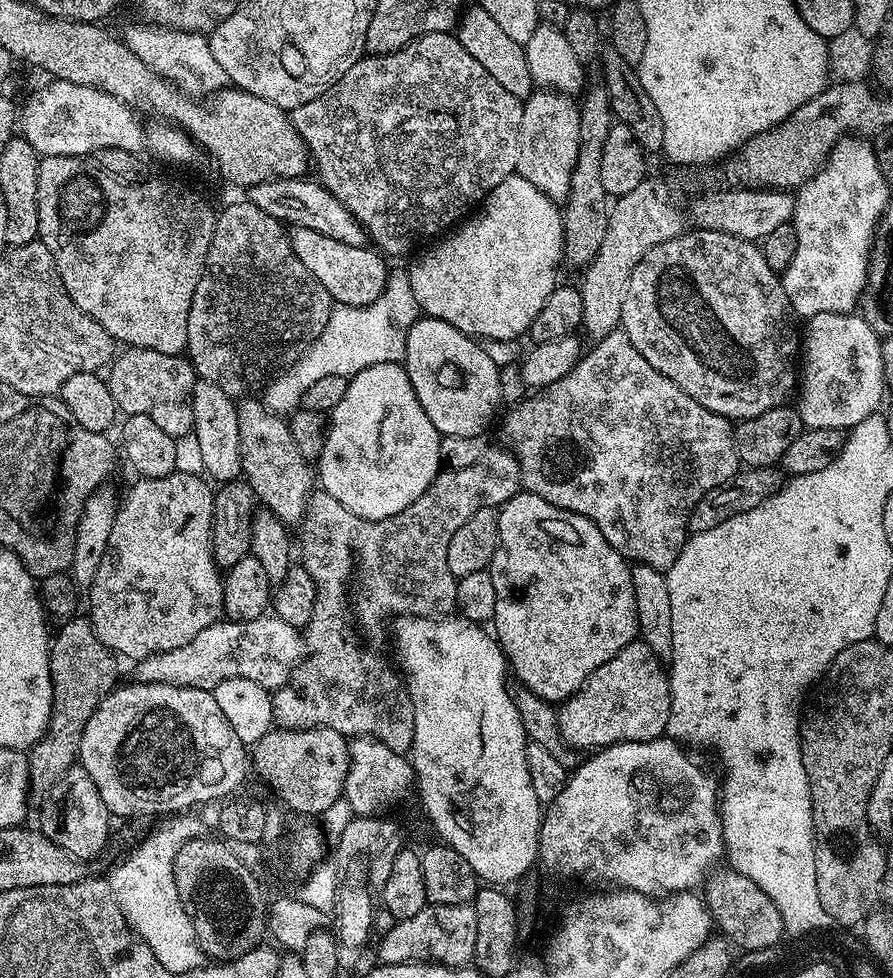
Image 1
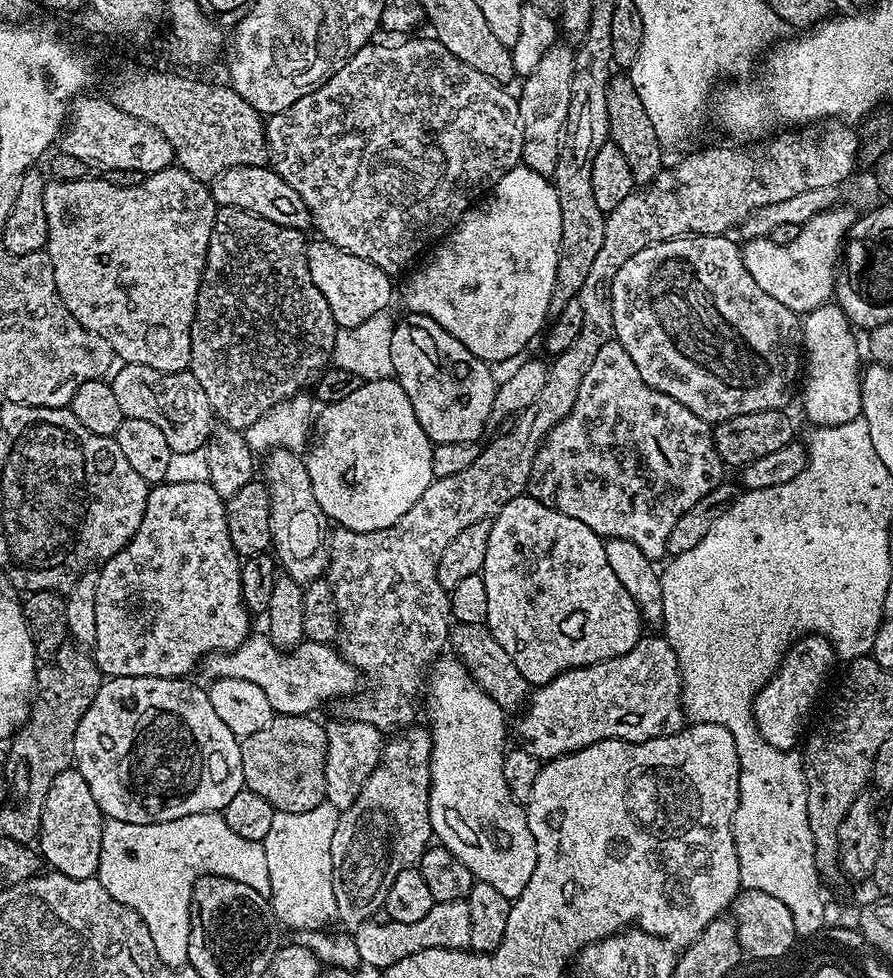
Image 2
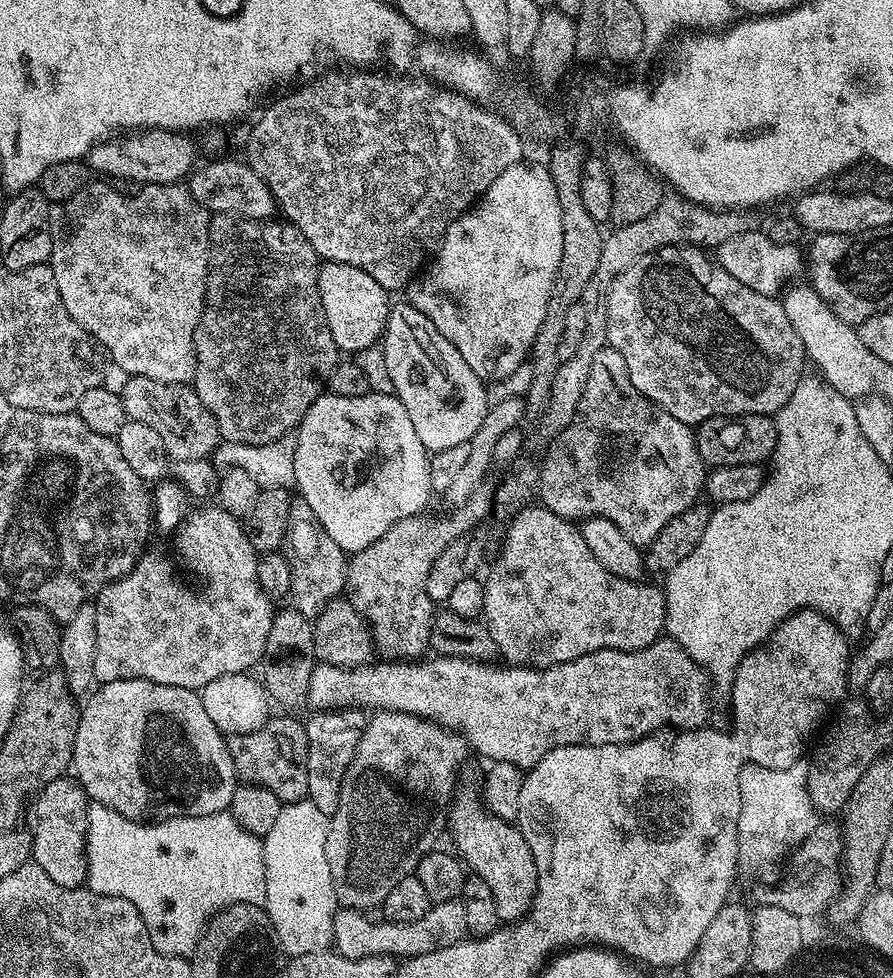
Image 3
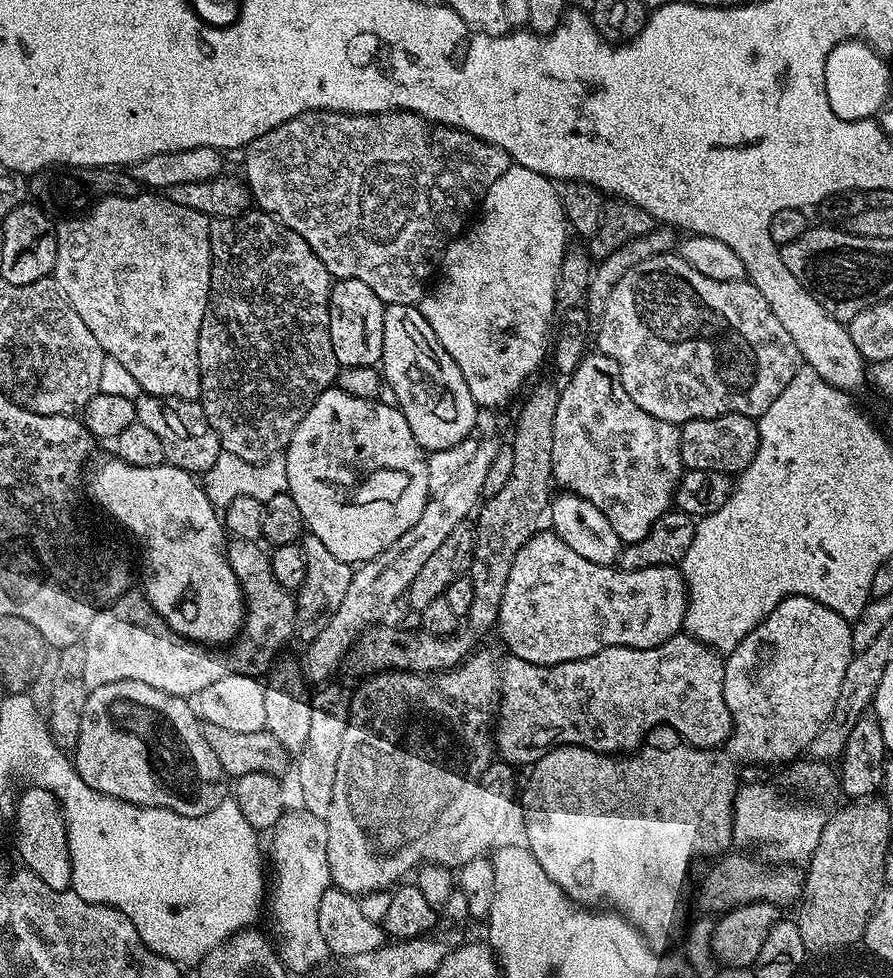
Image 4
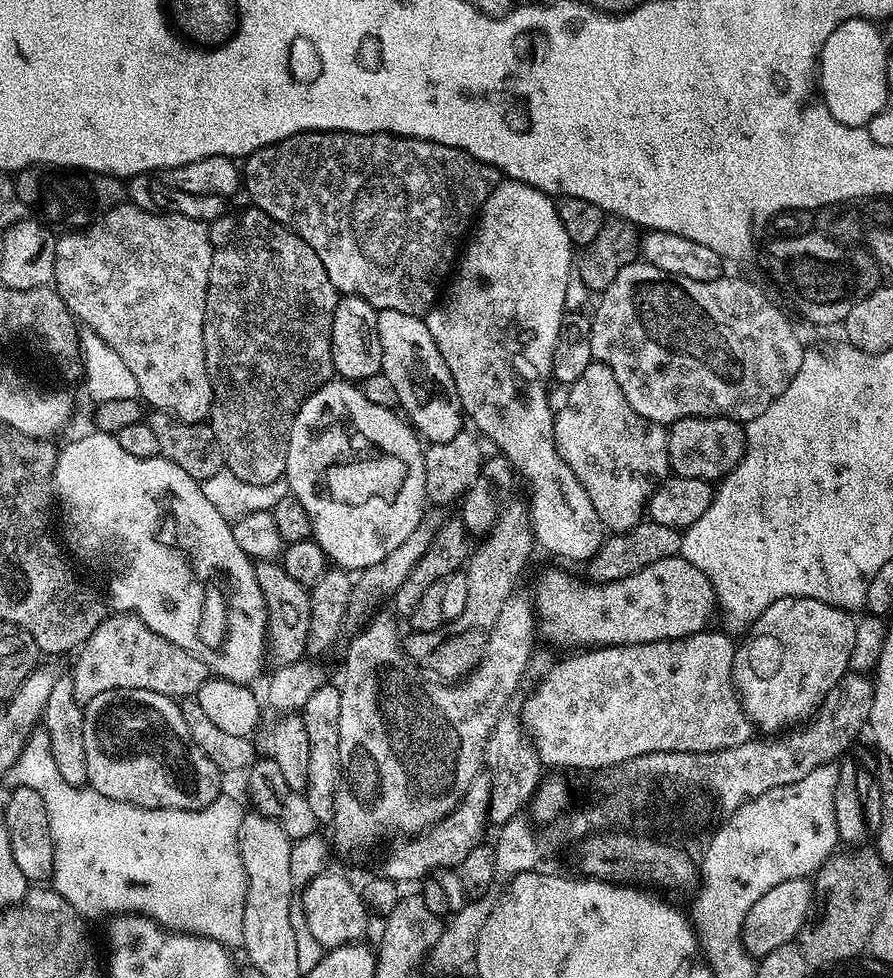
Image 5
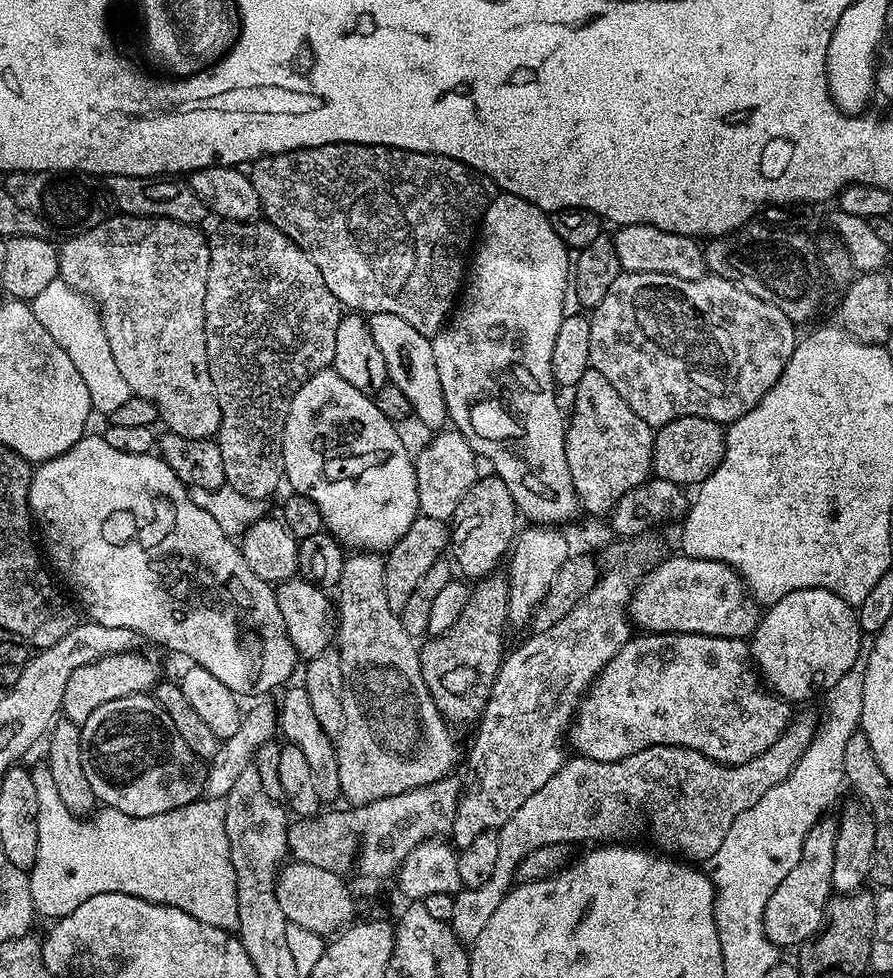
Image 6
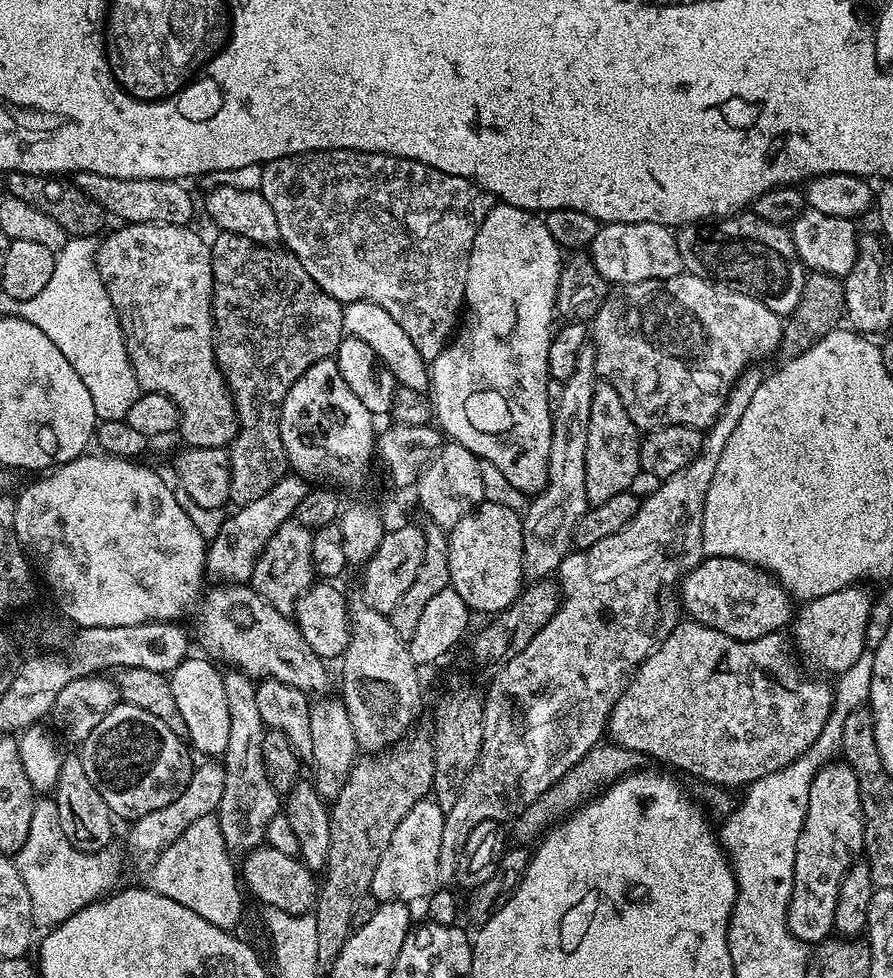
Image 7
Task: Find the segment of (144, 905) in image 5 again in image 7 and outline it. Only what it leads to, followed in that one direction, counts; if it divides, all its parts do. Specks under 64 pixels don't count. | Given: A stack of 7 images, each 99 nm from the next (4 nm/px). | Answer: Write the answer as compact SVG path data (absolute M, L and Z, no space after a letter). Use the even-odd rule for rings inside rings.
M37 799L26 844L14 854L16 869L30 894L33 925L41 924L44 930L54 928L87 904L101 899L116 880L116 860L110 853L108 850L81 852L62 830L55 799ZM215 815L203 816L198 818L198 822L186 826L184 833L156 859L155 864L151 865L150 887L153 892L162 894L166 898L174 898L174 902L182 902L182 906L186 906L186 910L194 910L194 914L198 914L198 918L206 918L206 922L219 928L236 930L240 919L244 916L244 900L240 897L242 884L238 879L238 868L237 865L236 868L232 865L231 859L233 860L233 857L222 838L220 823L217 822Z

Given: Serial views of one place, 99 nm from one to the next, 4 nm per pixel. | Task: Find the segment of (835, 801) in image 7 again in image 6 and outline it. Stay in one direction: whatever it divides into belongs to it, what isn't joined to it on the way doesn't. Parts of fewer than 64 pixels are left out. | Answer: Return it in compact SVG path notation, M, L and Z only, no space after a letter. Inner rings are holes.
M821 819L806 838L802 858L786 878L782 878L782 886L770 894L770 902L766 904L764 929L766 936L777 948L795 949L810 937L815 936L824 927L824 911L828 909L828 901L834 895L832 875L834 874L834 842L836 841L835 819Z

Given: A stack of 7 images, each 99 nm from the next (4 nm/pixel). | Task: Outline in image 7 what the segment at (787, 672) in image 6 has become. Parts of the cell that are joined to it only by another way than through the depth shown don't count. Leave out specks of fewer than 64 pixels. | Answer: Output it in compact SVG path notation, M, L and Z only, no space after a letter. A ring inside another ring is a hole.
M860 586L843 588L801 603L795 609L790 623L790 633L792 632L793 636L791 639L794 641L799 659L809 669L817 668L812 669L817 673L843 674L846 670L850 670L850 666L854 666L854 662L858 662L858 658L862 658L862 654L866 651L864 647L866 622L870 618L870 606L873 602L873 597L867 596L862 589Z

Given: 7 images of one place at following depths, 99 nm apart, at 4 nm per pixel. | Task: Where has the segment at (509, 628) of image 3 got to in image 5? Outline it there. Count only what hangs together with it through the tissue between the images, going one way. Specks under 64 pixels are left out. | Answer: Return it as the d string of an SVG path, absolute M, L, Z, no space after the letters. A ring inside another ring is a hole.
M671 556L670 558L662 558L658 562L650 562L650 566L646 566L642 570L638 570L634 574L630 574L621 580L614 582L606 582L605 584L597 584L589 582L582 578L578 582L568 572L563 572L560 568L548 568L541 574L536 582L536 592L534 591L534 607L536 609L536 619L538 621L538 632L541 637L544 636L552 644L565 644L566 647L572 648L568 650L588 650L593 646L607 646L610 644L645 644L646 642L658 642L659 640L677 640L678 638L686 638L693 636L696 632L703 632L709 627L708 619L718 612L716 603L716 591L710 582L710 578L706 574L702 574L702 570L698 570L698 566L694 566L690 562L686 562L683 556Z

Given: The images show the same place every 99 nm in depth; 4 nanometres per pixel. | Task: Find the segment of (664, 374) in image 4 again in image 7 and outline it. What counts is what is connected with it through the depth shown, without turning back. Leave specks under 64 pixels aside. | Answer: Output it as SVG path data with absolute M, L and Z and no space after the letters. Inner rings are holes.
M681 274L665 280L647 280L633 284L617 284L604 297L602 306L590 321L590 343L596 350L596 374L603 383L614 386L618 398L622 398L622 406L626 406L626 414L630 414L630 422L641 430L665 428L666 426L690 426L706 430L716 421L716 415L724 409L724 399L732 385L744 375L746 369L753 363L755 356L764 356L767 352L775 353L780 347L784 325L782 317L770 310L758 298L750 298L737 288L725 286L697 276Z

